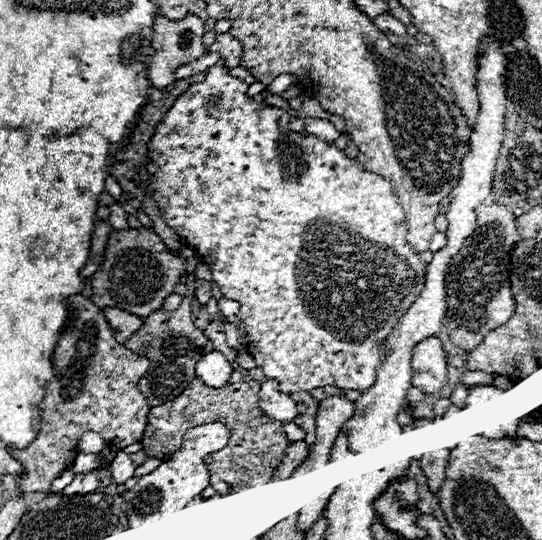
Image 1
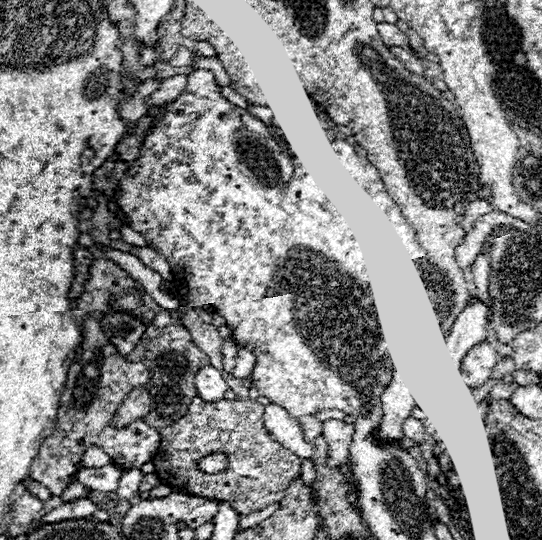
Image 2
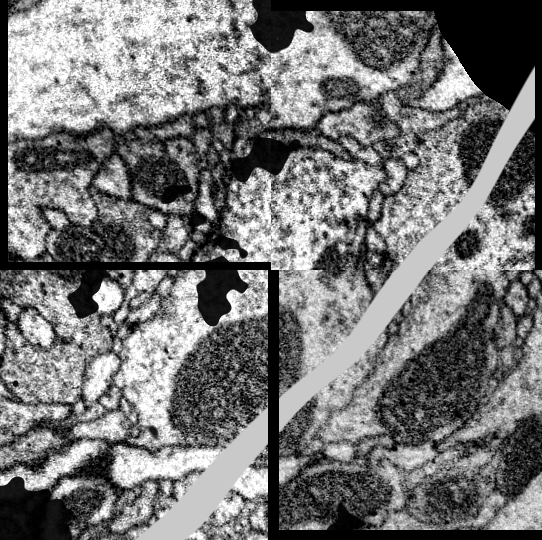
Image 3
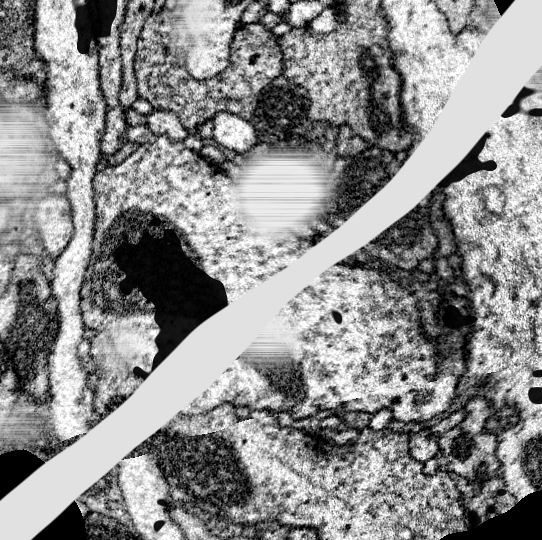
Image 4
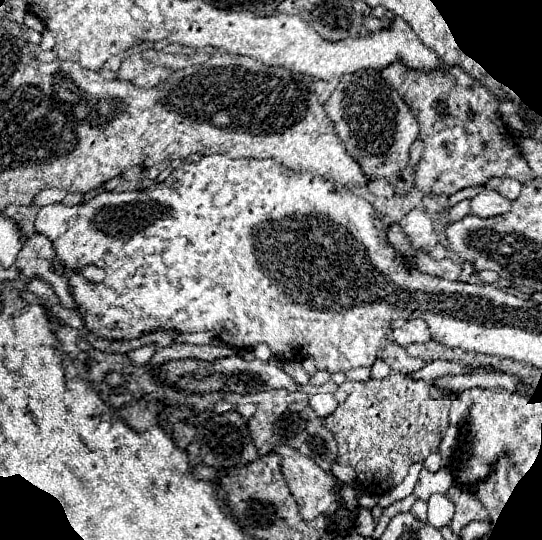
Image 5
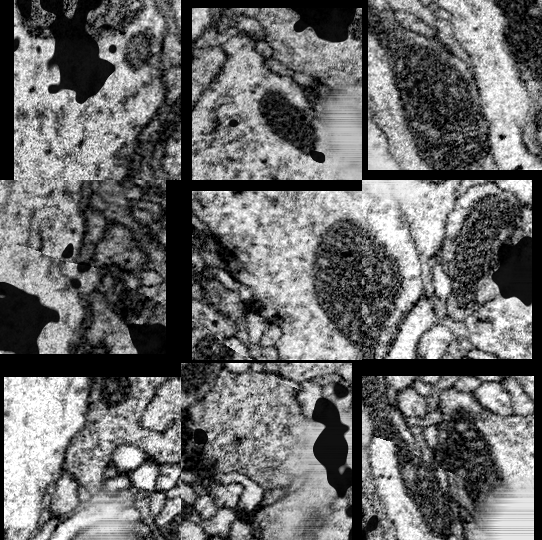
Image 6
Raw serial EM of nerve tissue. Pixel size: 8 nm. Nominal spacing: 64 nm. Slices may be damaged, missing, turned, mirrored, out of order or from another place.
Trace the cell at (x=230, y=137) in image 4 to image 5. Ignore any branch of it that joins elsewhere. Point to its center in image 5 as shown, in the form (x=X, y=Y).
(x=324, y=403)

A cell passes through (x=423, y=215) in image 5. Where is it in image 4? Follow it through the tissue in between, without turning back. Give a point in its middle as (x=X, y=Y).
(x=52, y=215)

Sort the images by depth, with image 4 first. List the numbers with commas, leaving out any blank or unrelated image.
4, 1, 3, 2, 6, 5

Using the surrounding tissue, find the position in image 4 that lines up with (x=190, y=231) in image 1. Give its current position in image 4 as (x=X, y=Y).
(x=361, y=279)

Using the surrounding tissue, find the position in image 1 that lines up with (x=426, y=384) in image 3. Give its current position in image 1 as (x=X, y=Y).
(x=417, y=136)

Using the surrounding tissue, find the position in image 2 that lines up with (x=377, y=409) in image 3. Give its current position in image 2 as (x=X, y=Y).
(x=429, y=205)

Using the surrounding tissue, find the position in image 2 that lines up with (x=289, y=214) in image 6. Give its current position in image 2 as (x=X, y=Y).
(x=249, y=242)

